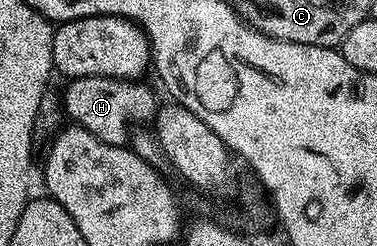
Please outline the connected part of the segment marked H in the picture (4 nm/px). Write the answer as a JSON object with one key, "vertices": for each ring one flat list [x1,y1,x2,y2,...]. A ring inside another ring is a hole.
{"vertices":[[85,75,70,79,61,92,64,115,71,124,88,129,92,137,109,147,125,147,130,135,130,123,153,120,159,106,154,100,154,91,142,81,112,79,109,75]]}

